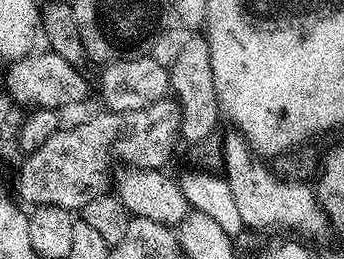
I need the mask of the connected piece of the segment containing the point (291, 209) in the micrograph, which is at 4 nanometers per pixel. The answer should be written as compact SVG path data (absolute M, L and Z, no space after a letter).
M241 133L233 134L222 143L221 170L231 186L244 227L255 227L258 231L279 227L282 231L299 231L302 235L318 235L322 230L327 230L328 220L318 203L315 188L309 182L289 183L287 179L279 179L267 164L266 167L262 164L265 162Z

